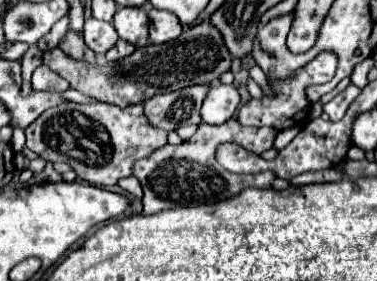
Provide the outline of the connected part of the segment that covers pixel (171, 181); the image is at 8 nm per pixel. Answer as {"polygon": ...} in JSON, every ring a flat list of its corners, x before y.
{"polygon":[[230,119,222,125,208,125,200,123,196,135,180,145,164,145,162,149,156,149,150,157,144,161,136,161,134,177,142,183,144,189,144,213,152,215,164,209,174,207,192,207,192,205,204,205,214,201,224,201,228,197,238,195,242,189,252,187,252,175,236,175,226,171,214,157,216,147,224,141,234,141,242,145,248,151,266,151,270,145,274,145,272,137,276,137,276,129,270,127,244,127,238,121]]}

